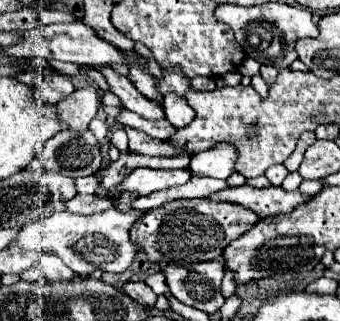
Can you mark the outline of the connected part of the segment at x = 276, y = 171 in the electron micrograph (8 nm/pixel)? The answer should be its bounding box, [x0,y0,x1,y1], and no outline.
[265,164,289,184]

